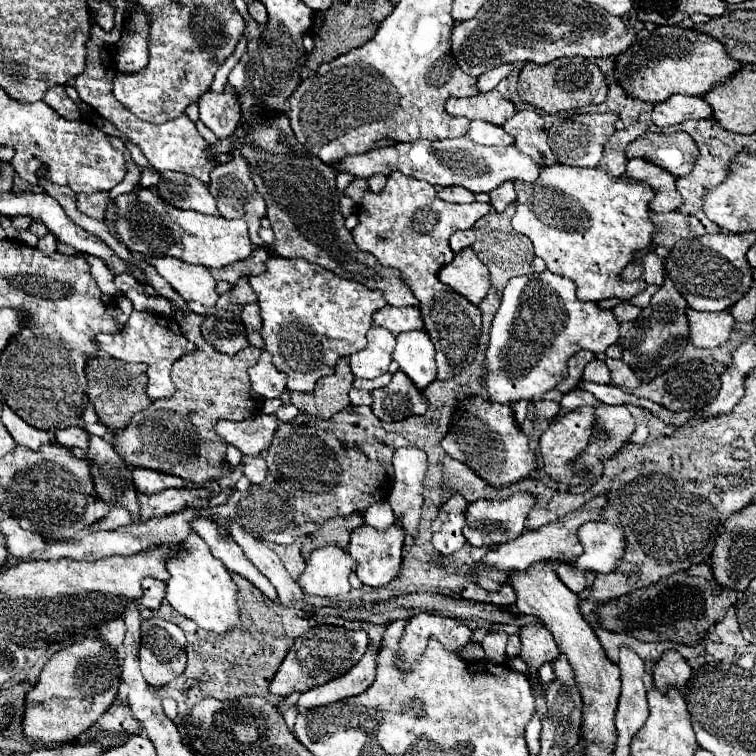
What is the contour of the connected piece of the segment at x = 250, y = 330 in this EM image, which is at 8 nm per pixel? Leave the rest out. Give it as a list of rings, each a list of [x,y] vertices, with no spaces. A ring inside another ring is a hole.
[[[253,302],[253,304],[247,304],[243,308],[243,314],[241,314],[245,326],[247,326],[247,334],[249,334],[249,344],[257,346],[257,348],[263,348],[263,340],[261,340],[261,314],[259,314],[259,304]]]

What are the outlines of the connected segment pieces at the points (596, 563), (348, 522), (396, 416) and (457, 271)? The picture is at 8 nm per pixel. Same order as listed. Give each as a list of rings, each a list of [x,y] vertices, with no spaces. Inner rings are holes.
[[[585,522],[577,536],[583,544],[581,564],[573,564],[589,572],[613,572],[617,560],[623,556],[625,536],[621,528],[607,522]]]
[[[353,512],[349,516],[333,516],[329,518],[317,532],[305,536],[301,554],[307,556],[323,546],[339,546],[339,548],[347,548],[349,546],[349,536],[357,526],[363,526],[365,520],[359,512]]]
[[[397,370],[391,382],[385,388],[373,390],[373,414],[381,420],[403,420],[413,414],[425,414],[429,408],[429,400],[425,394],[405,376],[405,372]]]
[[[471,248],[455,254],[455,260],[449,266],[441,268],[439,278],[443,284],[451,286],[455,292],[465,296],[473,304],[481,304],[491,286],[489,270]]]

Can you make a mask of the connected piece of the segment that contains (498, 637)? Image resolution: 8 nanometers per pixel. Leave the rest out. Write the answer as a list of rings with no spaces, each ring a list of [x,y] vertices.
[[[489,630],[481,642],[483,650],[485,650],[485,658],[495,662],[495,664],[503,664],[507,654],[505,654],[505,646],[507,646],[507,634],[503,630]]]

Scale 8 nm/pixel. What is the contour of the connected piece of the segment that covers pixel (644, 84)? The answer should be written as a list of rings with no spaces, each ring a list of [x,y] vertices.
[[[657,26],[653,32],[637,32],[637,42],[633,42],[633,46],[617,58],[613,78],[625,88],[629,96],[657,104],[673,94],[701,96],[709,92],[713,84],[737,72],[739,66],[741,64],[729,58],[725,48],[707,34],[693,32],[681,26]]]

